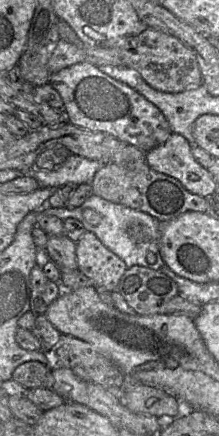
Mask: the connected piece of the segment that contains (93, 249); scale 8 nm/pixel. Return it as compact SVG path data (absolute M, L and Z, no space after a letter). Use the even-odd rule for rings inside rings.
M85 232L76 242L76 260L78 269L106 292L117 291L120 279L128 269L125 262L110 251L92 232Z

